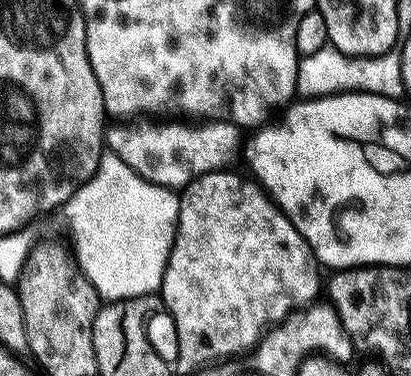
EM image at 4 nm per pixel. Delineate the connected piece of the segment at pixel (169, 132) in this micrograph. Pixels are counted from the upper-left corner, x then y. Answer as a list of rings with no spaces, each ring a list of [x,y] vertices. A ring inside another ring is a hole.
[[[135,119],[130,123],[115,123],[106,130],[105,145],[110,152],[116,153],[122,161],[128,165],[137,175],[141,175],[154,185],[164,185],[172,191],[182,190],[184,185],[194,181],[201,173],[213,173],[224,168],[227,161],[227,152],[235,145],[236,126],[225,121],[208,120],[199,123],[194,129],[191,125],[162,125],[159,121],[147,121],[151,119]]]

